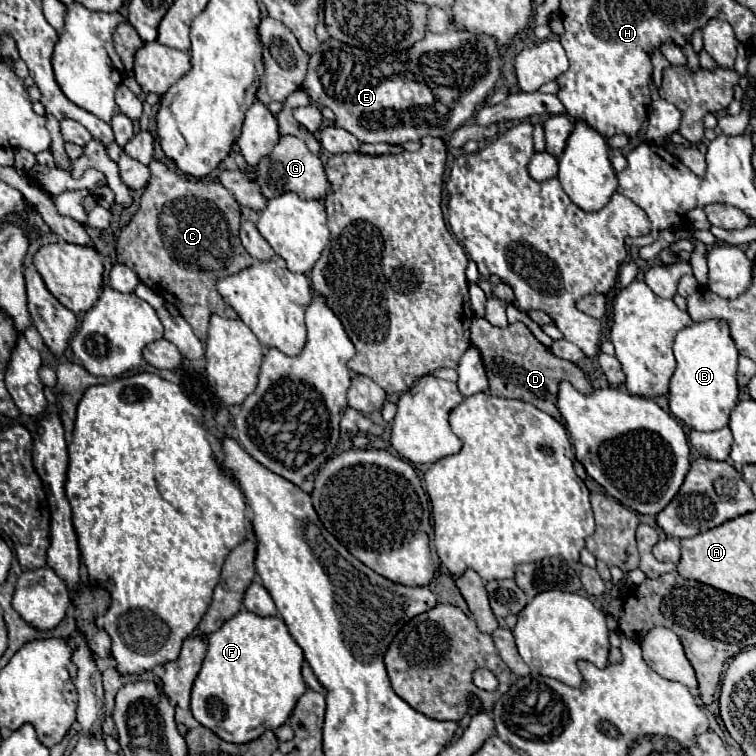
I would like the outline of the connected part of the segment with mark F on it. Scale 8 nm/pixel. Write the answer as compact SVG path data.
M242 609L208 637L208 653L192 687L192 715L198 723L230 743L248 743L268 729L278 729L288 721L296 701L306 691L306 683L302 679L302 663L304 653L280 617L260 617Z

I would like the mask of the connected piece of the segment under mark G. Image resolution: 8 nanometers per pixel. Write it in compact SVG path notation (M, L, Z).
M291 135L281 136L272 153L258 163L258 185L266 199L274 199L286 191L294 191L302 199L324 199L332 193L332 185L328 185L320 157L312 155L304 141Z

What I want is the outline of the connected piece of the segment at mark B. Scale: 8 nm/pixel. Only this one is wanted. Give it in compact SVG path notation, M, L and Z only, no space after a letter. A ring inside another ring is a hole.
M700 321L684 327L674 341L676 371L670 379L670 413L696 431L716 431L728 425L730 411L738 401L738 349L730 337L726 321Z

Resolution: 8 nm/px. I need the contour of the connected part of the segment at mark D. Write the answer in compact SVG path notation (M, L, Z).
M474 317L470 331L472 331L472 345L480 351L492 395L532 403L534 407L542 409L544 413L552 415L556 421L564 425L560 411L556 409L560 381L572 383L580 393L592 393L594 389L588 377L584 375L584 371L576 363L570 363L552 355L552 351L546 349L524 323L514 323L514 325L508 325L506 329L500 329L500 327L488 325L484 317Z

